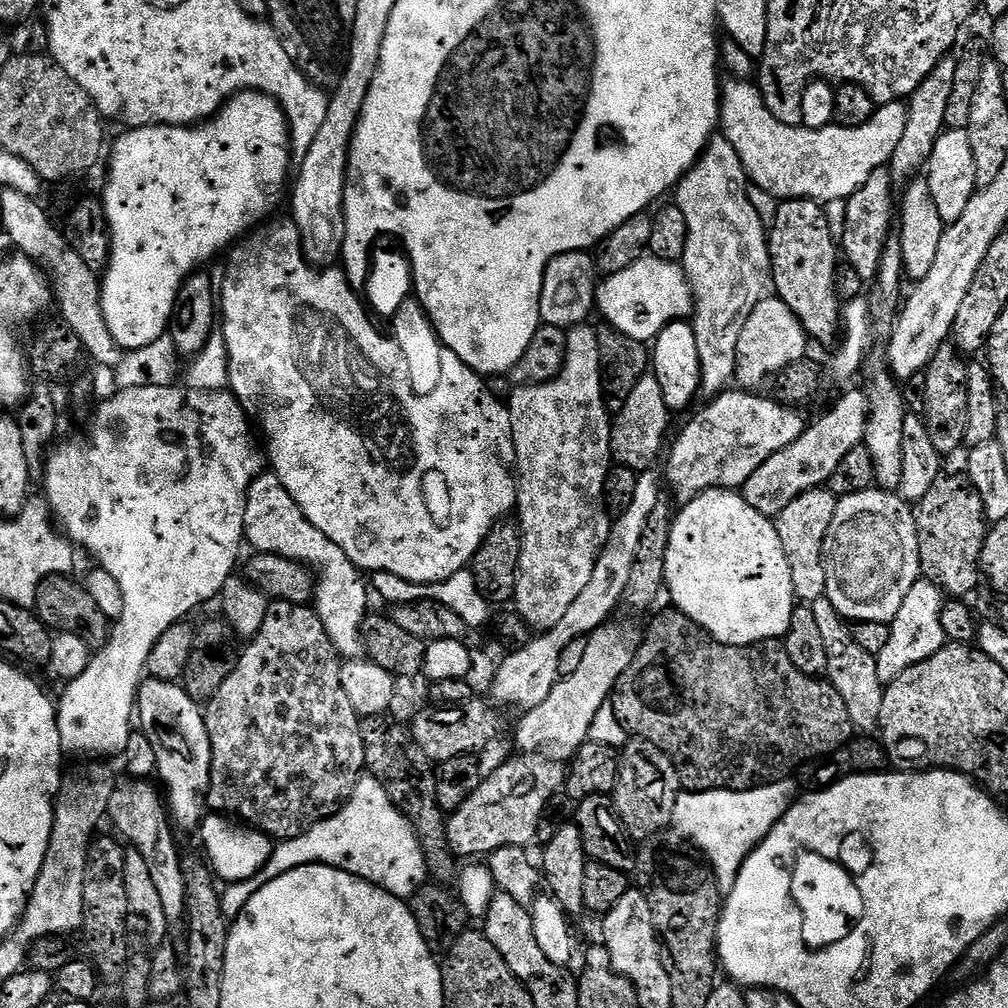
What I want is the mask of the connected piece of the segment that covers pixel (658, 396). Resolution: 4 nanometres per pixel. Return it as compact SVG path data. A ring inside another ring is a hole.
M645 374L637 379L634 390L622 401L620 413L612 420L612 458L619 467L648 470L660 456L664 435L668 432L670 409L662 398L662 386L654 374Z

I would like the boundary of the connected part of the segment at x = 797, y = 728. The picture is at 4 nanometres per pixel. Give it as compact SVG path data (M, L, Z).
M675 610L660 612L653 618L648 633L645 636L643 633L639 641L633 660L618 678L617 684L613 686L610 703L614 714L618 714L618 722L622 722L629 737L650 742L670 758L670 762L676 767L679 787L689 792L717 792L718 790L745 792L751 788L761 788L763 784L772 784L776 780L791 777L793 775L791 772L807 760L816 760L819 756L831 757L833 752L837 752L854 735L850 714L846 711L846 702L842 702L842 694L838 694L838 690L834 690L834 686L823 679L802 674L802 670L798 670L798 666L790 662L790 654L786 654L780 640L763 640L757 644L730 646L718 642L705 628L695 624L689 616Z

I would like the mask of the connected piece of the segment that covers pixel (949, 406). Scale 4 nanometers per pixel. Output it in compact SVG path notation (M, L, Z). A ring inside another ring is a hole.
M948 342L941 345L926 369L926 398L922 419L934 450L938 450L944 458L965 447L967 377L968 364L965 357Z

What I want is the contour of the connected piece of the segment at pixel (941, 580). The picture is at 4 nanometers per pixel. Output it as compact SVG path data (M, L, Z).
M945 475L930 486L926 498L915 505L918 530L918 558L920 574L937 584L940 591L952 598L968 598L982 584L980 555L988 537L990 521L984 515L982 498L967 479Z

